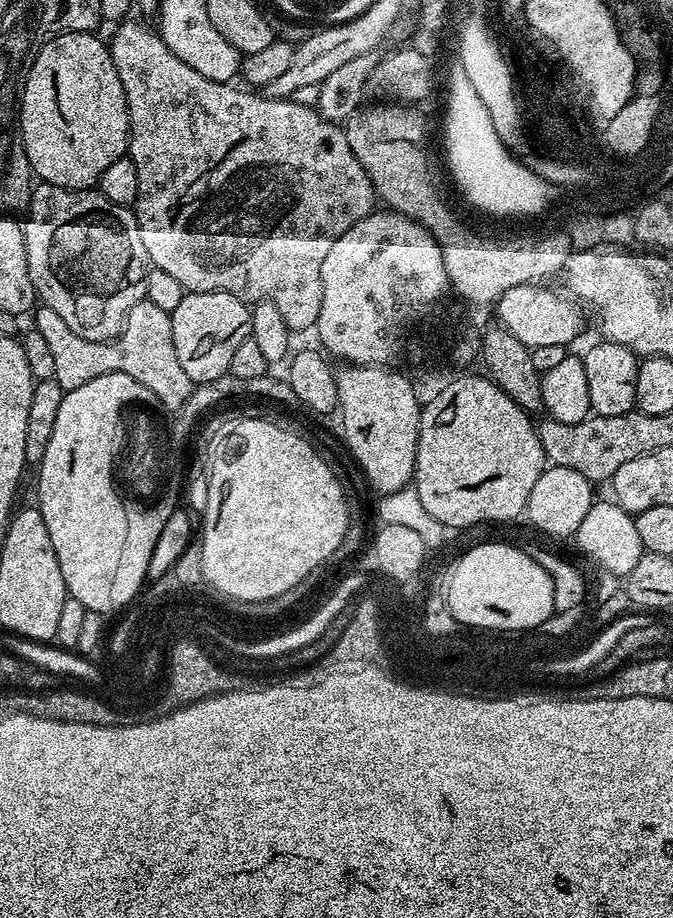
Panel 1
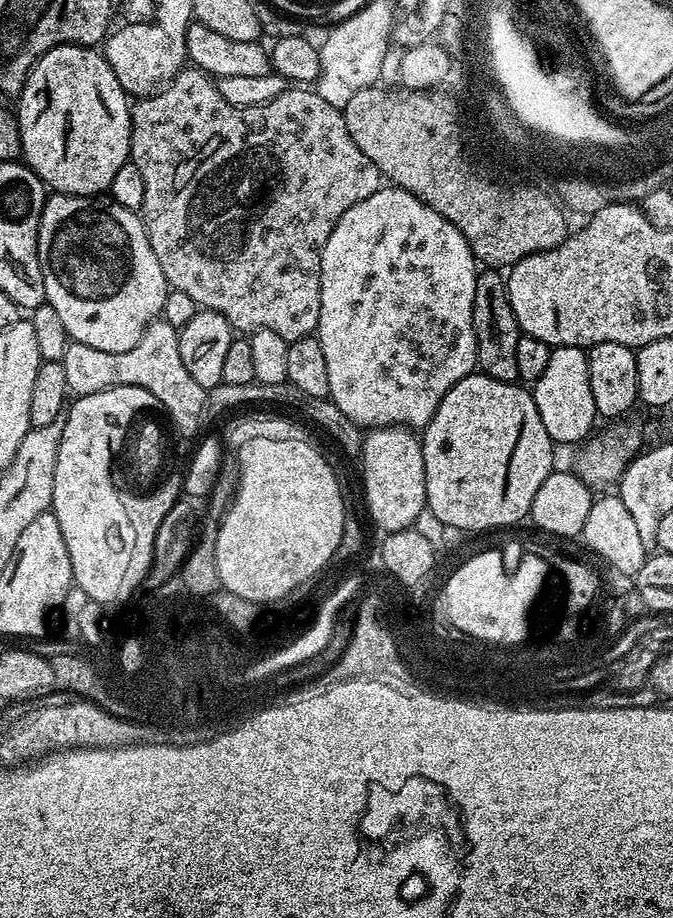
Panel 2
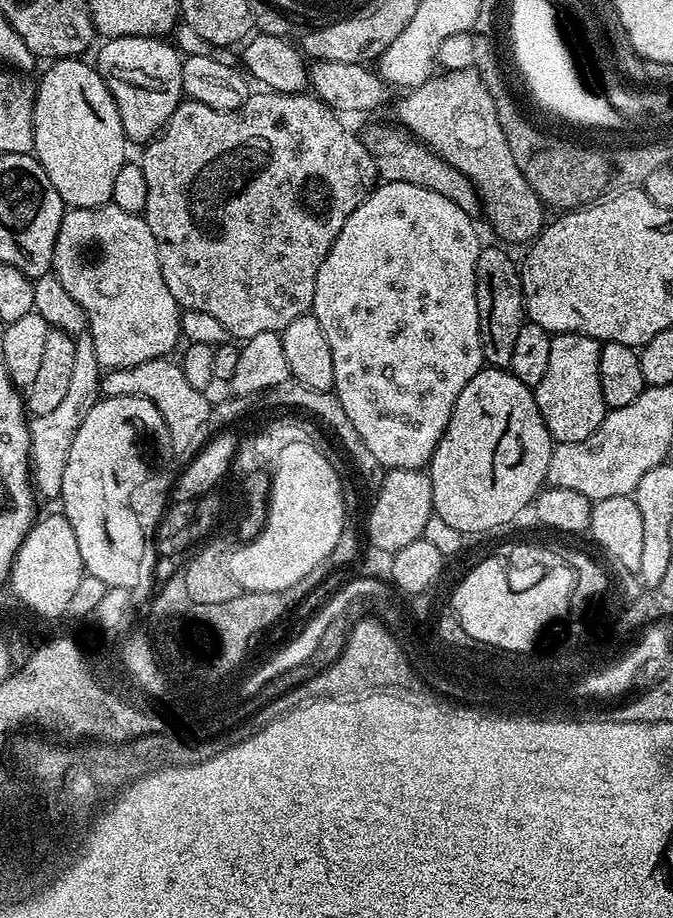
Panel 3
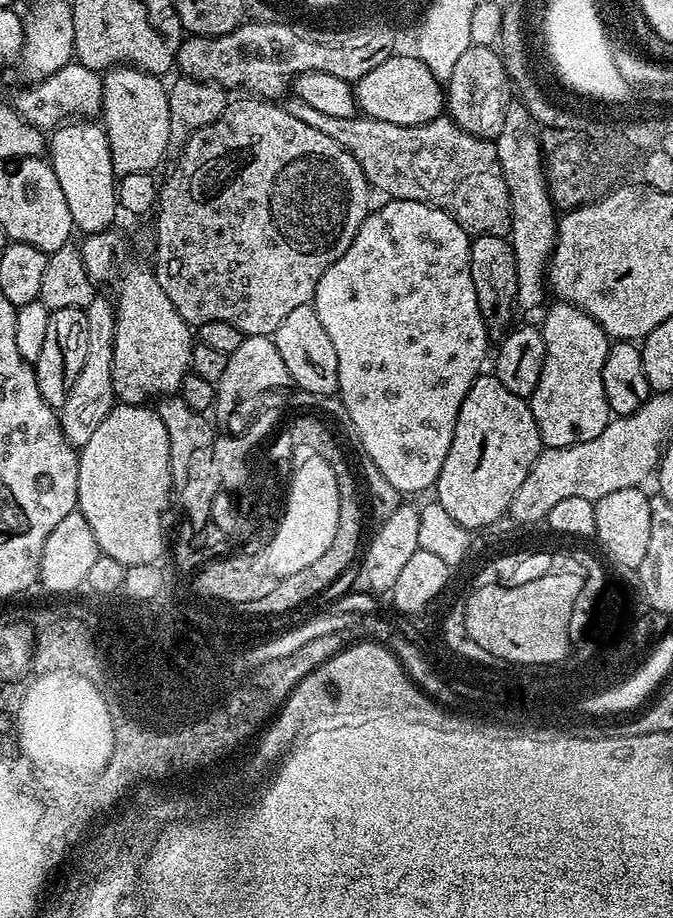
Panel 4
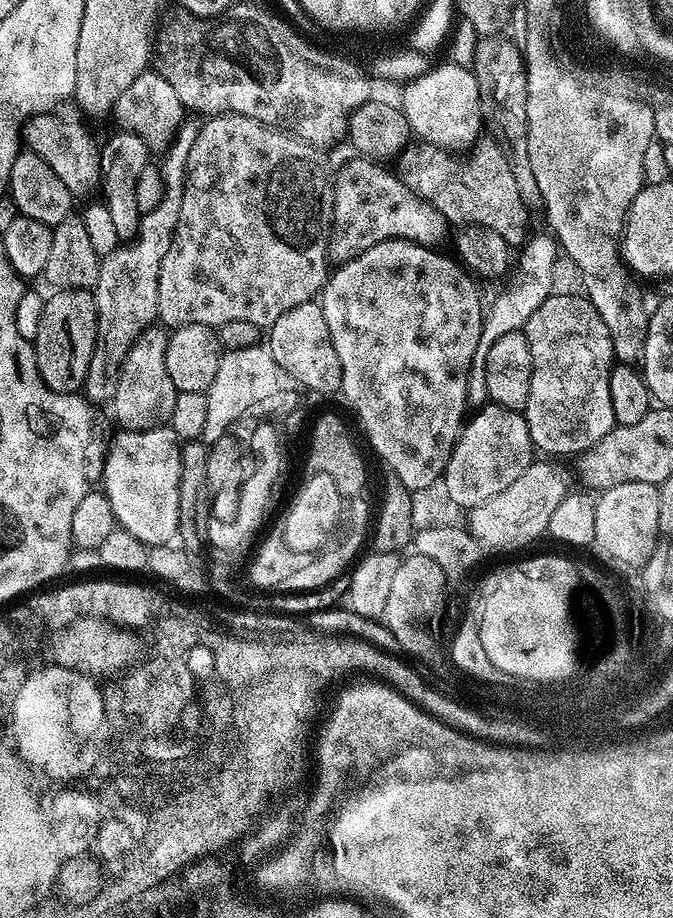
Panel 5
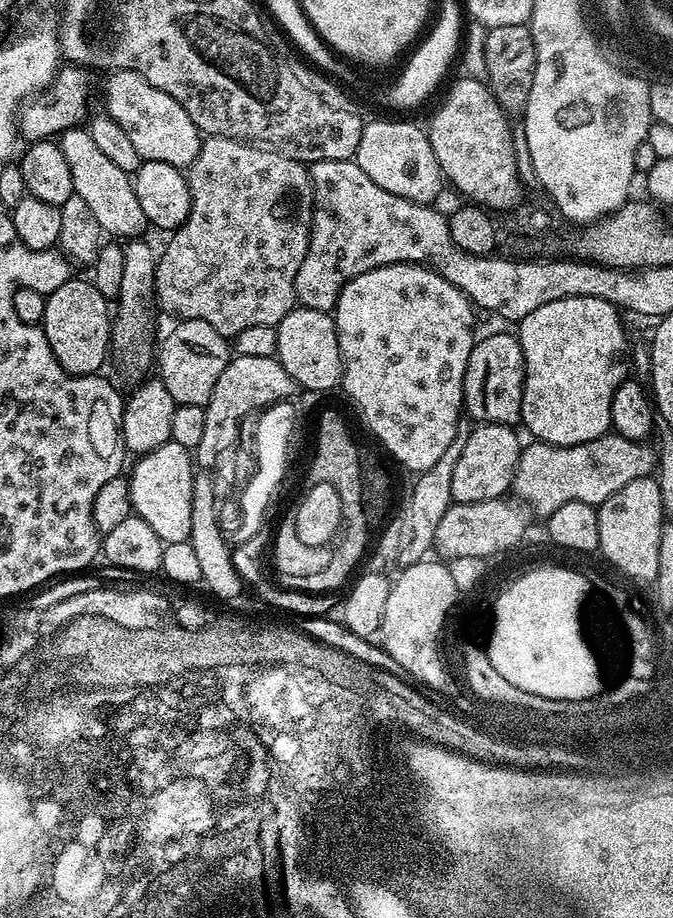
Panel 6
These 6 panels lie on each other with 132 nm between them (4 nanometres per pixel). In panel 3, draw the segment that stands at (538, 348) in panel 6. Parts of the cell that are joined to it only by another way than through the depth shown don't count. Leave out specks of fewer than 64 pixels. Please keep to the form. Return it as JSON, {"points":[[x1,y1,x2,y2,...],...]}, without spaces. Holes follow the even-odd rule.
{"points":[[561,332,552,336,550,362,546,365,546,374,542,374,542,382,534,391,546,430,550,430,556,444,582,442,582,438,590,438,604,420,606,405,598,374,601,347,601,341,577,332]]}

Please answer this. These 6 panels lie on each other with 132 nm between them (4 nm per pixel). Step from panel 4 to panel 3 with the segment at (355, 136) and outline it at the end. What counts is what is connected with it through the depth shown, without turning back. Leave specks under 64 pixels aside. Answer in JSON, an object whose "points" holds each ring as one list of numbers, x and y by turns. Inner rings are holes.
{"points":[[372,126,362,134,364,145,372,154,379,179,385,183,396,181,426,186,436,193,442,194,443,197,450,198,456,205,461,206,468,215,477,215,482,205,474,183,466,179,456,168,446,163,428,145,418,141,407,129,396,128]]}

